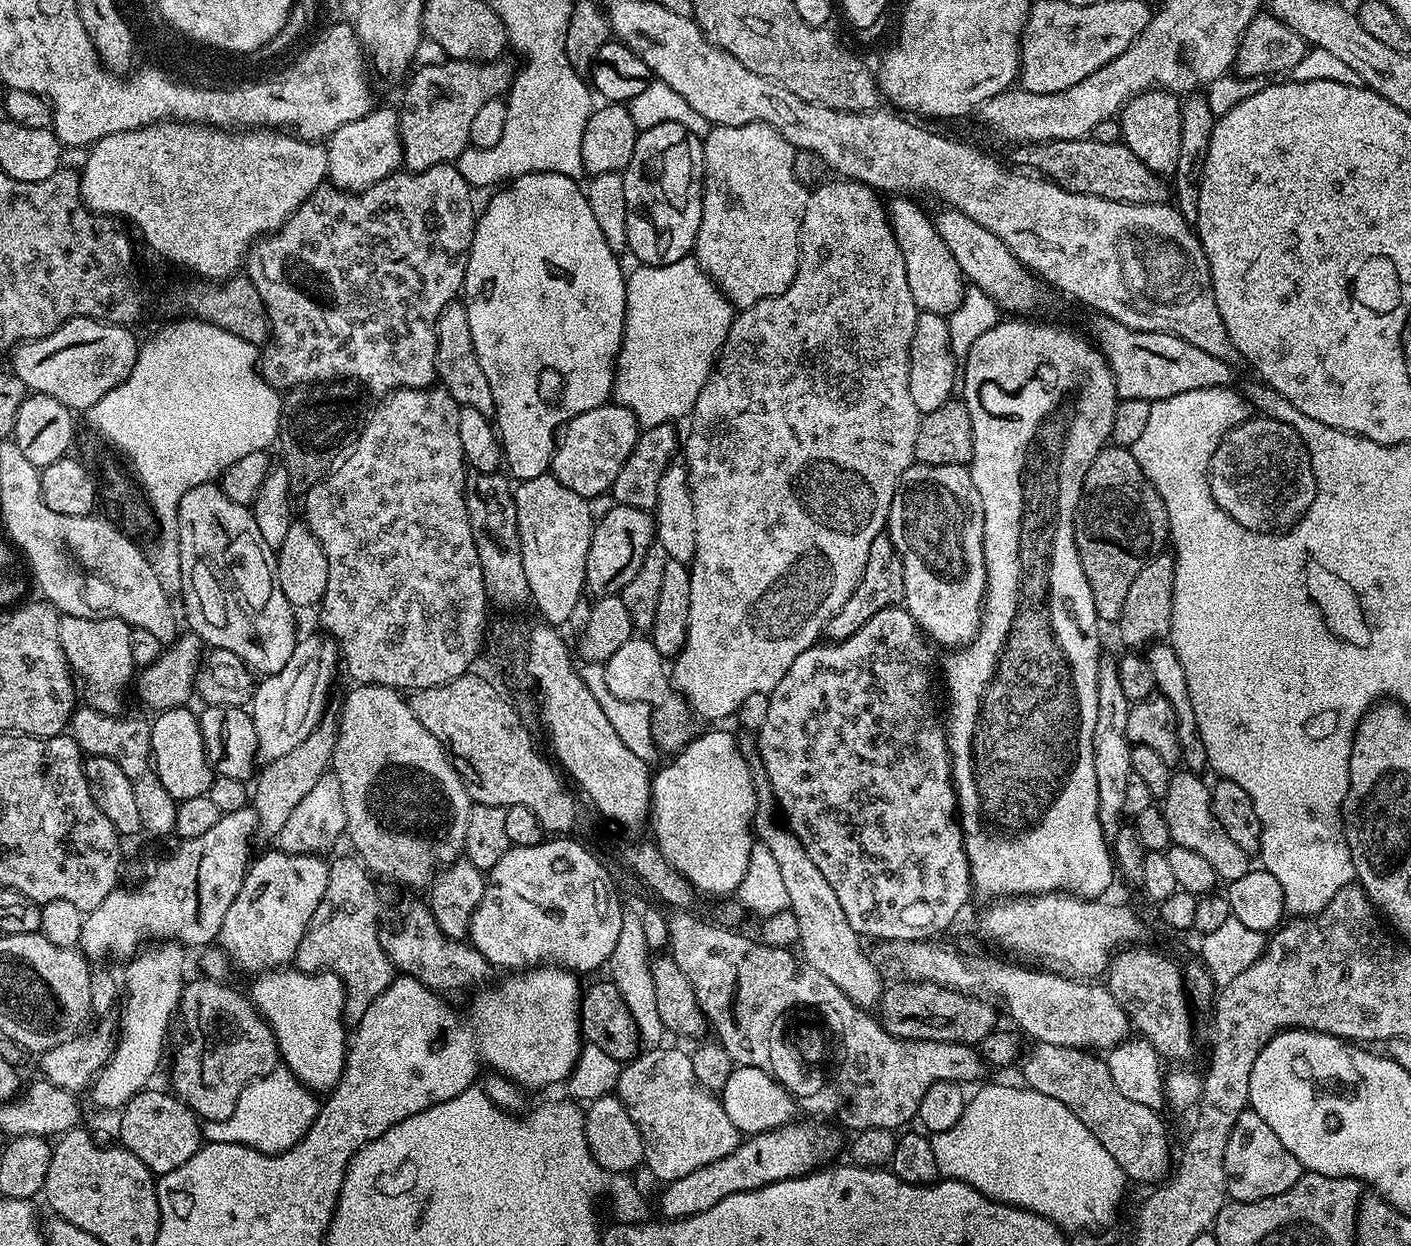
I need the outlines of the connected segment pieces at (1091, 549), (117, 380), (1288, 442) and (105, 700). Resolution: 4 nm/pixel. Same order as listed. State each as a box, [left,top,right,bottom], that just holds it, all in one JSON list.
[[1074,446,1170,622],[11,318,138,410],[1208,415,1316,532],[58,615,136,716]]

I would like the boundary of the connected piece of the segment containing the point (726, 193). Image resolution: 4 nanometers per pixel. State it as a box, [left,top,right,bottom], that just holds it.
[694,122,809,310]

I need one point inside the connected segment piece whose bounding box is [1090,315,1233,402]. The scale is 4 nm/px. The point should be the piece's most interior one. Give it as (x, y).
(1153, 366)

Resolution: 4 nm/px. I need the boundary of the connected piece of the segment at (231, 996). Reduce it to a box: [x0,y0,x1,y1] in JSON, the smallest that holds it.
[171,978,278,1121]

